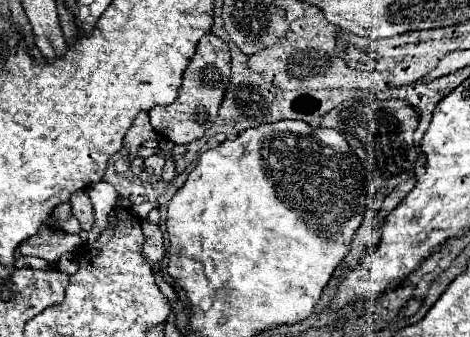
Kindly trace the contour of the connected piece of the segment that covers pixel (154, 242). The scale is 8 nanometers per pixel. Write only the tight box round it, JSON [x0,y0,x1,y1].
[142,222,164,266]

